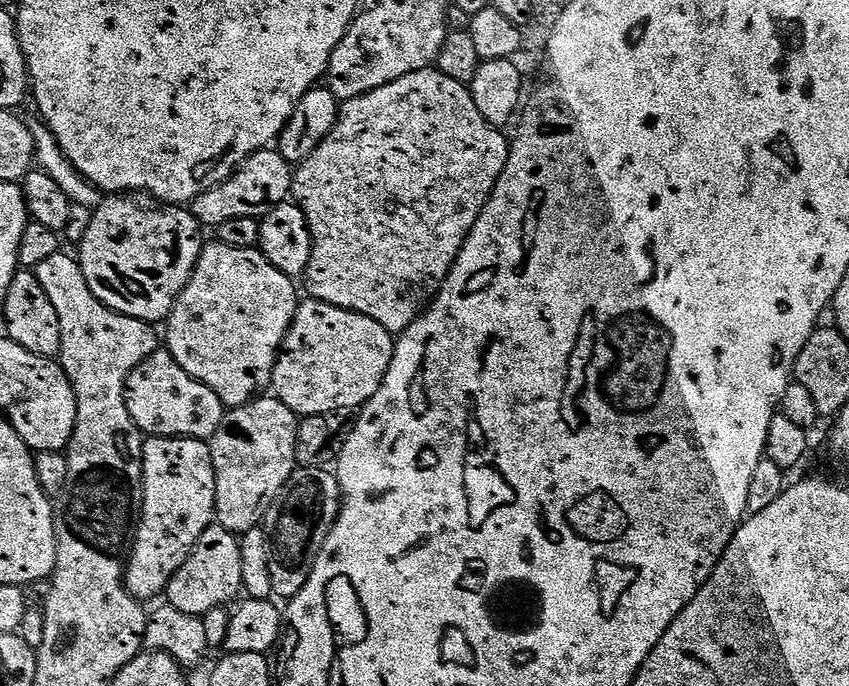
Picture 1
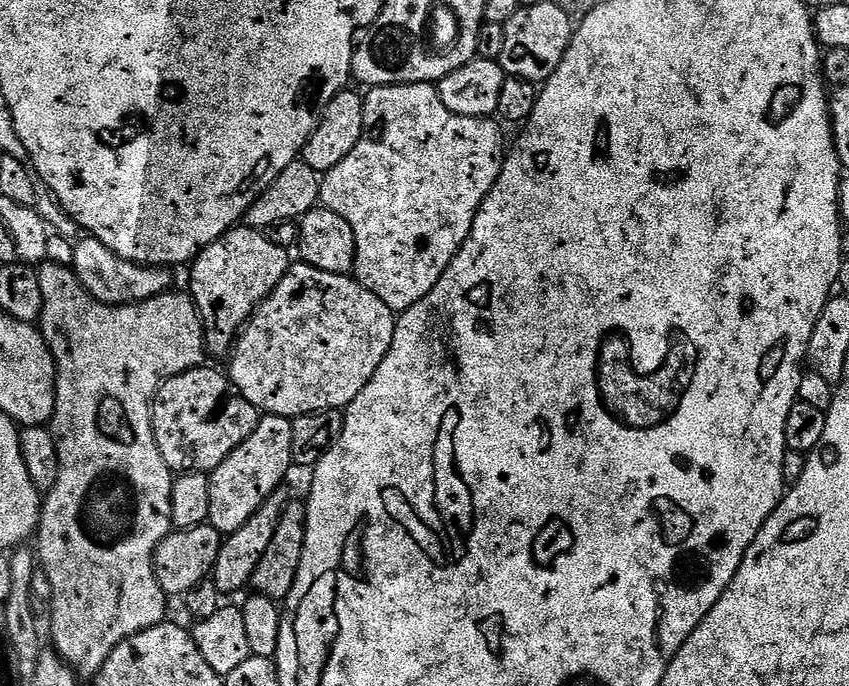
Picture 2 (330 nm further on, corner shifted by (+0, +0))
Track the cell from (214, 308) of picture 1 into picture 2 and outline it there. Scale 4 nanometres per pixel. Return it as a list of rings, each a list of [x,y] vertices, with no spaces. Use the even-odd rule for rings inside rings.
[[[237,226],[222,234],[210,246],[206,246],[191,261],[192,288],[190,295],[200,313],[204,326],[204,342],[209,353],[227,353],[233,347],[238,333],[247,324],[249,316],[278,286],[288,272],[288,252],[271,240],[259,228]]]

